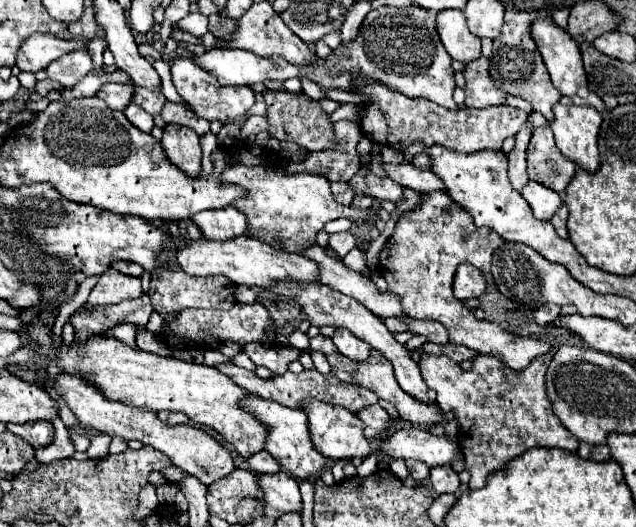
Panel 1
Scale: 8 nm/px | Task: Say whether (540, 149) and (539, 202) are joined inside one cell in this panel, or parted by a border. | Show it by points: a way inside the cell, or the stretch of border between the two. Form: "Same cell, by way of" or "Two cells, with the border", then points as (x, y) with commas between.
Two cells, with the border (529, 181), (539, 182), (540, 184), (543, 184), (544, 186), (551, 188), (552, 190), (554, 190), (554, 192), (557, 192), (558, 194), (562, 195)

